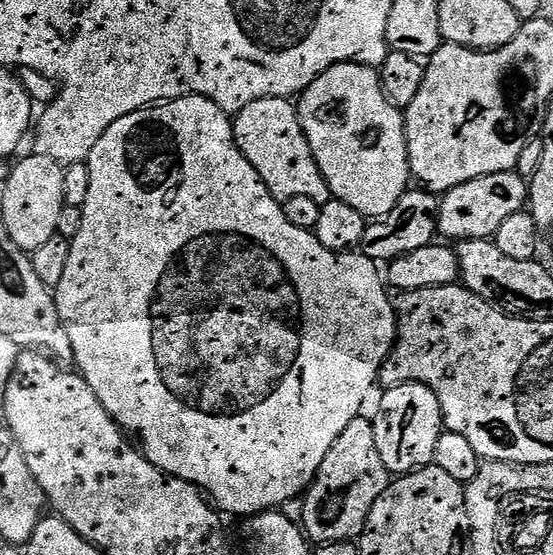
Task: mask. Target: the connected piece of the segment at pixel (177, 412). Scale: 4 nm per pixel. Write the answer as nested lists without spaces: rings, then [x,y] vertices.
[[[182,97],[164,101],[162,105],[152,105],[150,109],[133,111],[133,115],[125,115],[125,119],[117,119],[117,123],[113,123],[113,127],[109,127],[109,131],[105,131],[105,135],[97,139],[97,147],[89,151],[85,163],[89,167],[89,195],[85,195],[85,203],[82,207],[81,231],[77,231],[77,235],[70,238],[69,264],[65,266],[65,276],[62,277],[61,283],[53,290],[55,306],[61,315],[61,323],[67,328],[69,343],[73,347],[75,356],[73,365],[79,376],[87,380],[89,387],[93,387],[93,395],[101,399],[101,407],[109,411],[109,415],[119,424],[119,428],[130,434],[132,438],[139,437],[138,444],[141,446],[143,456],[151,460],[155,468],[199,486],[224,514],[232,513],[235,517],[250,519],[259,513],[279,511],[283,504],[294,497],[302,498],[315,482],[316,471],[321,467],[321,463],[325,463],[325,455],[329,455],[333,443],[337,443],[337,439],[341,436],[341,431],[345,431],[345,427],[349,427],[349,423],[353,423],[353,419],[364,412],[363,404],[366,403],[371,388],[376,388],[381,367],[387,362],[391,350],[395,348],[395,338],[399,336],[397,309],[393,304],[393,297],[391,301],[392,294],[389,292],[388,282],[380,266],[370,261],[362,251],[349,253],[329,251],[329,247],[325,247],[318,241],[312,230],[293,227],[293,223],[285,219],[282,204],[265,187],[261,175],[253,171],[253,163],[249,163],[245,155],[241,155],[235,142],[235,126],[232,118],[207,97]]]

